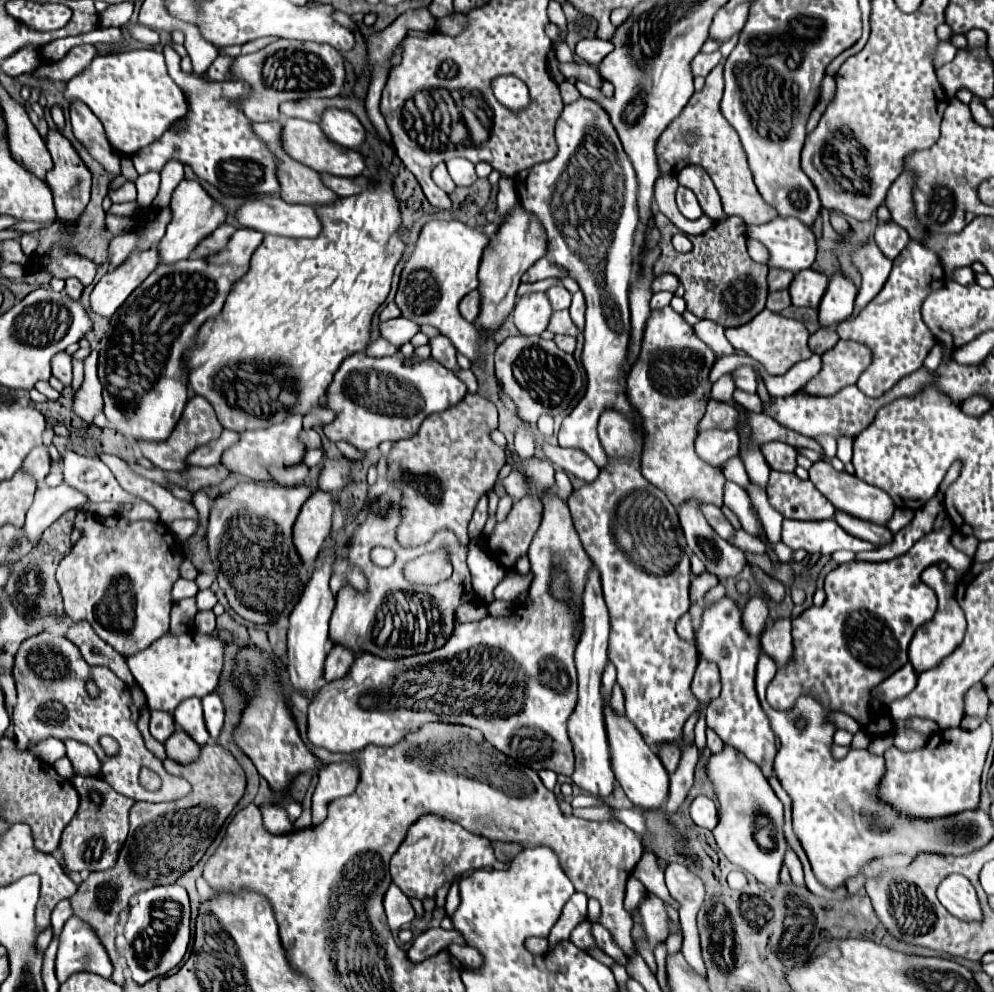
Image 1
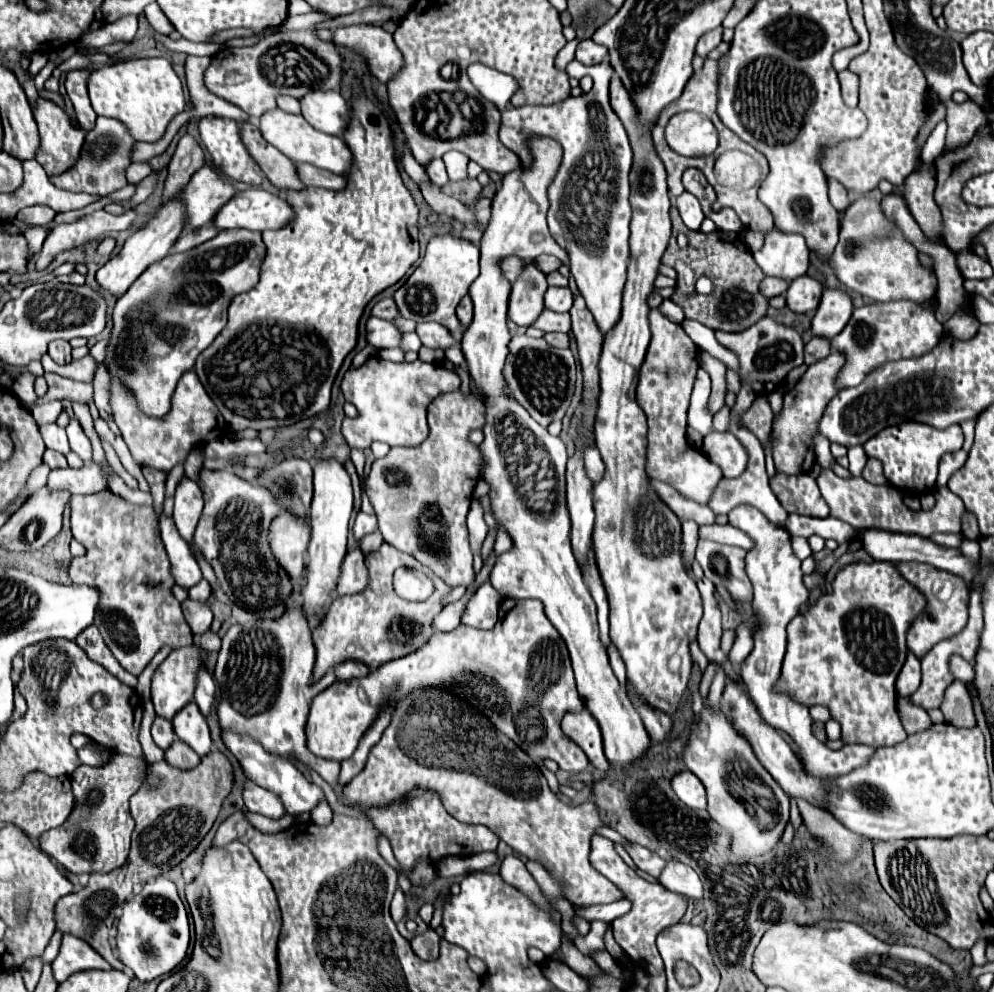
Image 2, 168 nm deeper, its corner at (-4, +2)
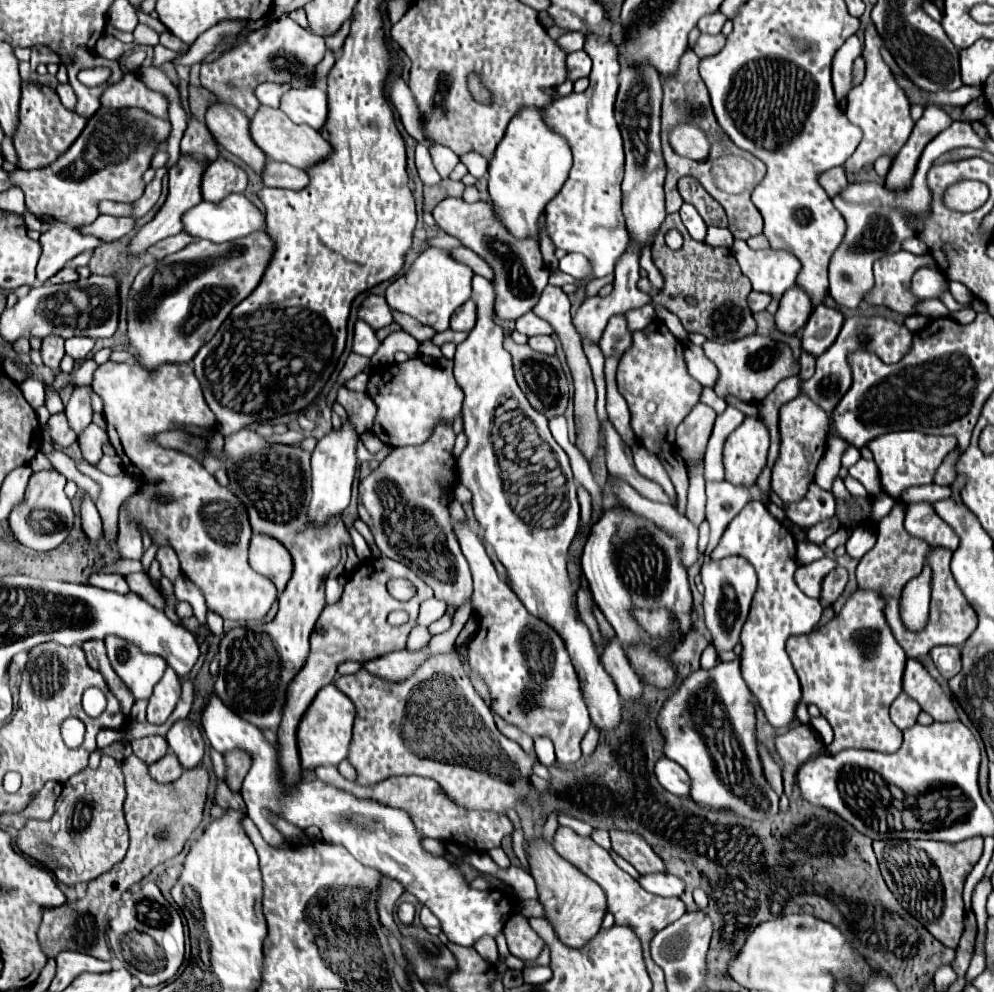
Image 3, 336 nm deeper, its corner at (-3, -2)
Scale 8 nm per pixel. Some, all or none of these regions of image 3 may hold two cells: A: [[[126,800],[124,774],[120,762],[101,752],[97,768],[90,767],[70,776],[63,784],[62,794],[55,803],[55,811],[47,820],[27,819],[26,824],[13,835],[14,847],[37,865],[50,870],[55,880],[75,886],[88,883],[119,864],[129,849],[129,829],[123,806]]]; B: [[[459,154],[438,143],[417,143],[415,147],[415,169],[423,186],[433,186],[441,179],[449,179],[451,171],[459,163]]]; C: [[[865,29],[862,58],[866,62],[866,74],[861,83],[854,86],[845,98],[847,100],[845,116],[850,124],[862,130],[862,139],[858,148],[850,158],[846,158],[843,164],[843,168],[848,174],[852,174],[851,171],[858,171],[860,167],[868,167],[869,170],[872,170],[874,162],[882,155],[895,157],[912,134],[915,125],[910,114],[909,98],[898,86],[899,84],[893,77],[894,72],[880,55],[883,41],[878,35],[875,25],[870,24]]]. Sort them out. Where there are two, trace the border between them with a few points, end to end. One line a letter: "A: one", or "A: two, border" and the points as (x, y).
A: one
B: two, border (428, 144), (428, 152), (433, 167), (442, 178)
C: one

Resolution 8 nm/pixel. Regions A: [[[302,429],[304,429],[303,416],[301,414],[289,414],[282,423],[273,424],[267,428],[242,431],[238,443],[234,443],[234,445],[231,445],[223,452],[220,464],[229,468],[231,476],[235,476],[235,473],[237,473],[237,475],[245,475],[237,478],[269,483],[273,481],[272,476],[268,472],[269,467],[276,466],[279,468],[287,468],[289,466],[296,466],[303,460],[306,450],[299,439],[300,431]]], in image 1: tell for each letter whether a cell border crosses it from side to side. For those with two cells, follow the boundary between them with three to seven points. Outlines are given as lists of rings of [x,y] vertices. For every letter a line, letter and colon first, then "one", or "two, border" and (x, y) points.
A: one

